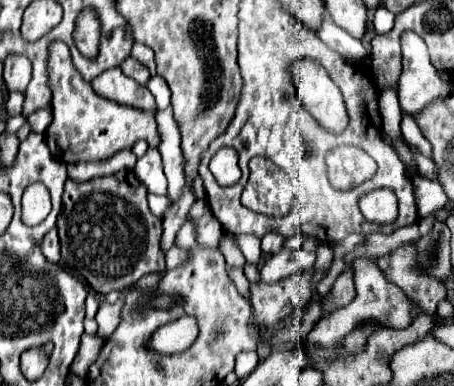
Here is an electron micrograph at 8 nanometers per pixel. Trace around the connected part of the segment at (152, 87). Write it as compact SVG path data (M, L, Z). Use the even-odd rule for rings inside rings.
M148 82L146 88L152 92L152 96L156 98L156 106L158 110L164 110L170 106L170 90L166 82Z

